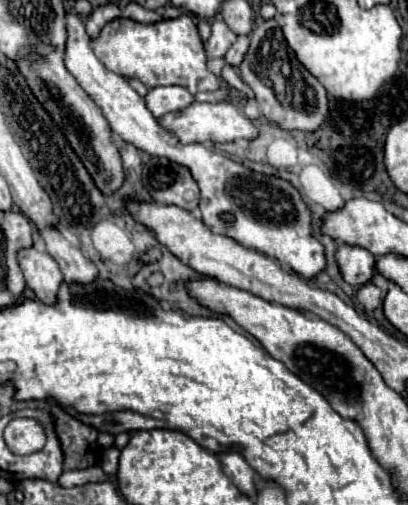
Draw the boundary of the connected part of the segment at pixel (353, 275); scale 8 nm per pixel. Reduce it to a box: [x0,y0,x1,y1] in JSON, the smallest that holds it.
[334,245,376,285]

